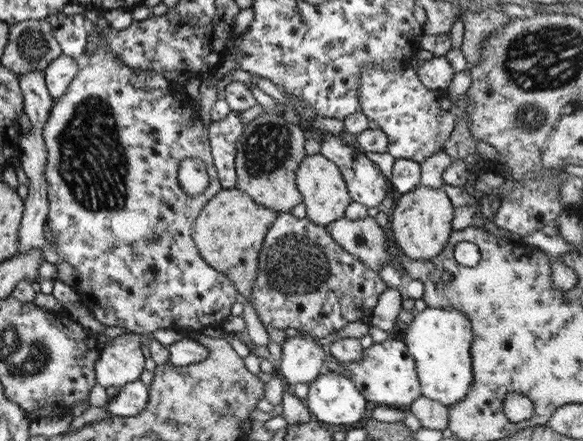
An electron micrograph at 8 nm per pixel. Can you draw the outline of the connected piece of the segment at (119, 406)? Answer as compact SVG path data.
M140 380L127 383L119 389L115 397L109 398L106 409L115 419L138 415L146 409L149 399L149 387Z

